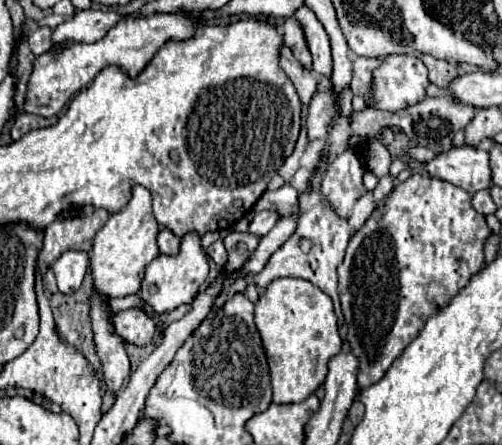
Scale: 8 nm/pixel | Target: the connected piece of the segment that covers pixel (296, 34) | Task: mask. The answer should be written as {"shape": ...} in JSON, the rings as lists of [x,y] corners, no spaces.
{"shape":[[[290,16],[284,22],[282,36],[284,36],[284,44],[292,50],[292,54],[296,56],[296,60],[300,60],[300,64],[304,64],[306,68],[310,68],[312,66],[312,56],[310,56],[310,50],[308,50],[308,44],[306,44],[304,28],[298,22],[296,16]]]}

